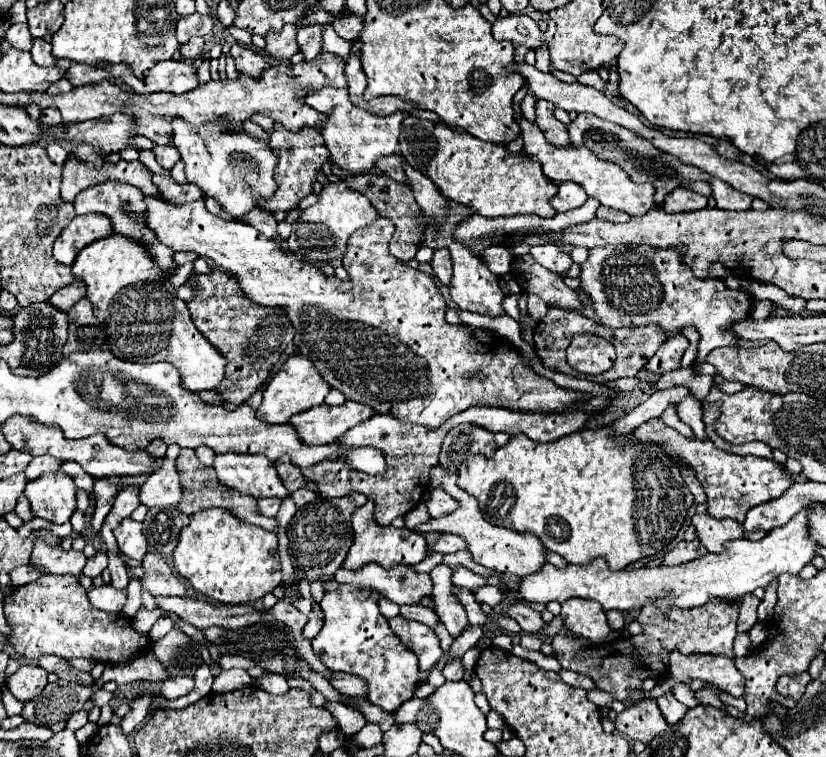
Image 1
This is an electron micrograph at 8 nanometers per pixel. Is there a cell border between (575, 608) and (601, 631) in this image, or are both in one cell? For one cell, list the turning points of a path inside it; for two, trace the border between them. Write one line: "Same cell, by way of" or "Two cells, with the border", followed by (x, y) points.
Same cell, by way of (594, 627)

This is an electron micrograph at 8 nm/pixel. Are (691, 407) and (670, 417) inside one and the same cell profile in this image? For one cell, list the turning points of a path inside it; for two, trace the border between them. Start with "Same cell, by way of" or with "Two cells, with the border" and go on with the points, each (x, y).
Two cells, with the border (676, 406), (678, 417), (694, 431), (695, 438)

